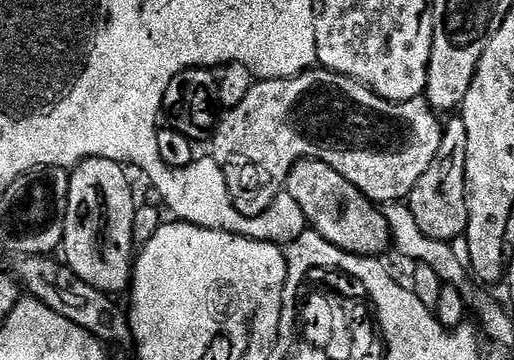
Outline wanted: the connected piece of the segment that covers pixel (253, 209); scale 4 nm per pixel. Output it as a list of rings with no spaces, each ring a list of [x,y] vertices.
[[[316,66],[310,68],[307,72],[290,76],[287,80],[259,80],[252,83],[249,94],[245,94],[243,101],[235,108],[222,113],[213,133],[213,141],[215,140],[214,163],[225,174],[225,182],[227,183],[233,206],[237,206],[237,210],[241,210],[241,214],[246,216],[256,216],[269,207],[276,196],[284,191],[289,170],[299,160],[320,160],[329,166],[333,166],[333,170],[337,170],[337,174],[341,174],[349,182],[353,182],[353,186],[357,186],[357,190],[361,190],[361,194],[365,194],[368,200],[376,205],[386,206],[392,202],[406,201],[410,197],[413,186],[417,186],[421,174],[425,174],[425,170],[429,170],[429,166],[437,158],[437,154],[441,150],[442,137],[443,124],[427,99],[420,98],[409,102],[389,102],[385,98],[381,98],[373,90],[366,88],[365,85],[358,84],[353,78],[330,72],[328,68],[322,66]]]

